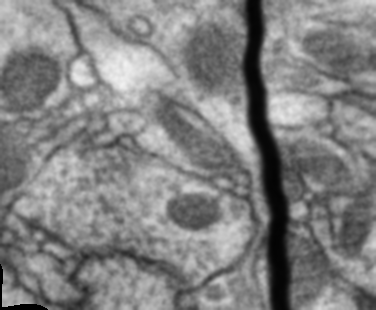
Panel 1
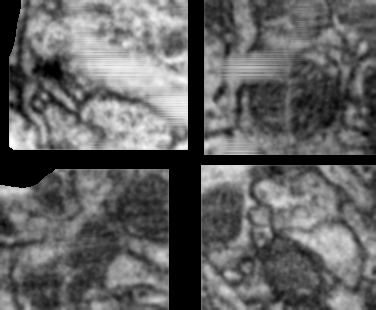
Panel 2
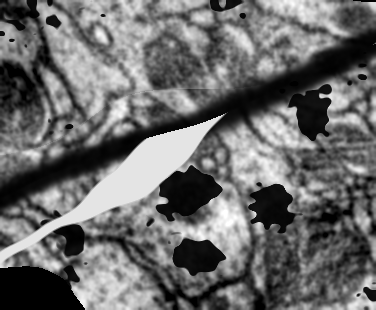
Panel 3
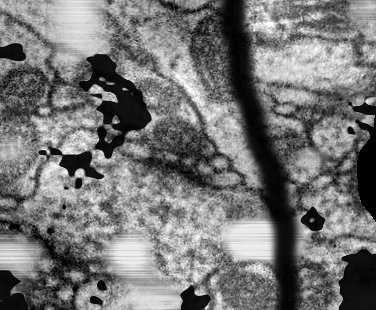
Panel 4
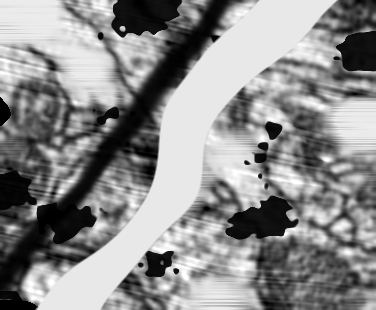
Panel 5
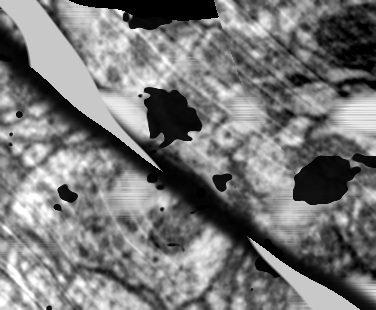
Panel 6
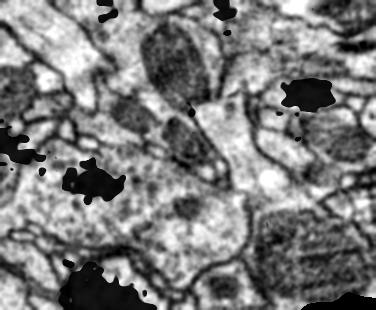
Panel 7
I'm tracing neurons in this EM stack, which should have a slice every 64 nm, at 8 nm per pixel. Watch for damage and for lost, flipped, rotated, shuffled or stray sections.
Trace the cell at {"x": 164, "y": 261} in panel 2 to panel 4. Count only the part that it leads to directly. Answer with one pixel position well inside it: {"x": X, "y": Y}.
{"x": 334, "y": 135}

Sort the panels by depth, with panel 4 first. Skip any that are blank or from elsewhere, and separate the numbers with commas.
4, 5, 7, 3, 1, 6, 2

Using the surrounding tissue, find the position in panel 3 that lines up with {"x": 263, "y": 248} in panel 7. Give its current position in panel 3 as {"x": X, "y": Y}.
{"x": 271, "y": 255}

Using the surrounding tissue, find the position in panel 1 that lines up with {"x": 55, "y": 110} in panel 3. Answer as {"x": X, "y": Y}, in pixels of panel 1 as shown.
{"x": 71, "y": 80}

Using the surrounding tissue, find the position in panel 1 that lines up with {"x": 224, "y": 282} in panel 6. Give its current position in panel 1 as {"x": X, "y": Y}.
{"x": 247, "y": 262}

